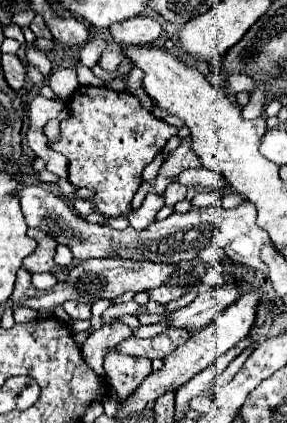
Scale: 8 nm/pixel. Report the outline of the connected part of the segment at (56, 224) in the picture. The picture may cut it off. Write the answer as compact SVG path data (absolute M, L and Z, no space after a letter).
M39 185L23 187L17 193L23 215L29 227L41 229L57 243L67 245L73 251L75 261L85 259L103 259L103 257L117 257L117 259L133 259L133 261L153 261L153 263L169 263L177 265L183 261L191 261L197 257L199 249L207 245L219 245L227 251L227 257L235 263L247 265L251 269L265 269L265 263L259 257L263 241L269 241L269 235L257 227L255 217L257 211L249 201L245 201L237 209L223 209L221 205L211 205L205 209L191 209L187 213L171 213L165 221L153 221L149 227L137 231L127 227L123 231L113 229L109 225L91 225L83 217L79 217L63 199L45 191Z

